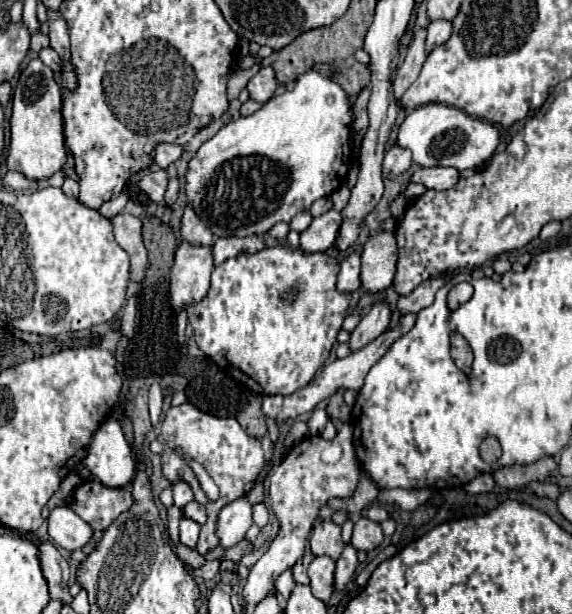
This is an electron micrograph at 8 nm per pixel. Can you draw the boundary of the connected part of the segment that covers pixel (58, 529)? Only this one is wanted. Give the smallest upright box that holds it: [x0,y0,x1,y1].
[48,506,94,552]

